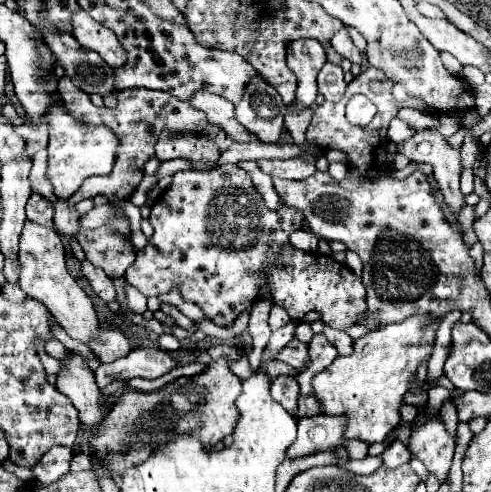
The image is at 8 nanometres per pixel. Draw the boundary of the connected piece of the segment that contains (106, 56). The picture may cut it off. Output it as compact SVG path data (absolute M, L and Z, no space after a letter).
M80 7L74 9L70 23L72 35L80 45L84 45L84 49L96 51L110 67L120 67L126 63L126 53L118 43L118 37L112 33L112 29L88 17L88 13L84 13L84 9Z

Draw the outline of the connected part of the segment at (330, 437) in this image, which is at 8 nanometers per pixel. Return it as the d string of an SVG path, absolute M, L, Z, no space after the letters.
M346 415L302 417L296 423L298 437L288 447L288 457L306 457L320 451L332 451L346 443Z

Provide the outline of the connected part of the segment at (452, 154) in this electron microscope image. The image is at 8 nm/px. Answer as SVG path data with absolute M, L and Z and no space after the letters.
M422 129L408 141L398 145L398 153L404 153L412 161L430 163L434 167L434 179L446 199L446 203L460 211L464 207L464 195L460 193L460 149L448 143L438 129Z

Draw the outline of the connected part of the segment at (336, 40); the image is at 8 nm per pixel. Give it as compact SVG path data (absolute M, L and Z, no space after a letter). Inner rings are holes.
M342 27L340 31L336 31L330 43L332 43L332 47L334 47L342 57L346 57L346 59L350 59L350 61L354 61L354 63L358 63L358 61L362 59L362 53L360 53L360 51L356 49L356 45L352 43L346 27Z

